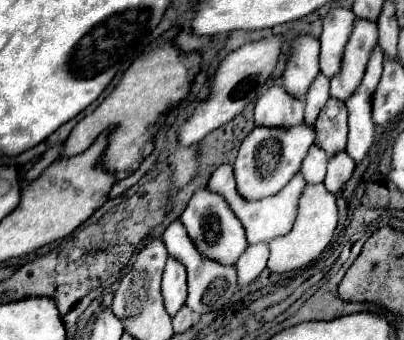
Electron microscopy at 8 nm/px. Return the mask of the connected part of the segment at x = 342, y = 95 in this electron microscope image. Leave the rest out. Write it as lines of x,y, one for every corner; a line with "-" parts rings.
357,19
355,29
345,47
341,73
335,79
331,79
331,97
347,101
347,97
355,93
359,81
363,79
363,69
367,69
371,49
375,49
375,45
377,45
377,25

